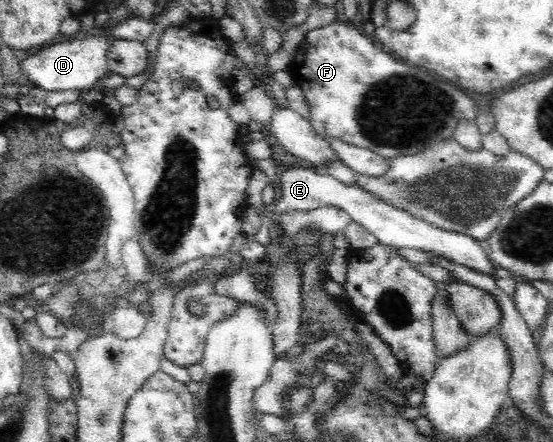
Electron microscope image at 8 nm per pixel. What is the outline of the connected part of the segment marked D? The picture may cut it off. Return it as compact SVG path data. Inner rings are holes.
M130 16L110 29L105 27L100 32L90 32L83 39L75 37L73 40L64 39L58 43L54 42L49 47L42 48L38 53L21 61L22 71L24 71L24 75L28 77L29 81L33 81L34 87L46 91L89 89L94 87L98 80L110 73L107 55L110 53L110 47L116 39L140 39L143 42L148 39L148 35L152 33L153 29L153 20L144 21L140 17Z

